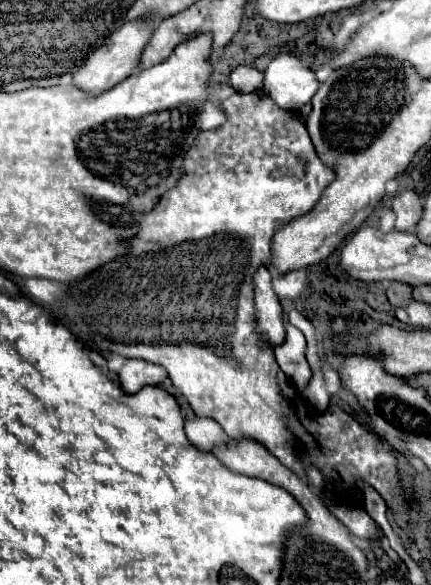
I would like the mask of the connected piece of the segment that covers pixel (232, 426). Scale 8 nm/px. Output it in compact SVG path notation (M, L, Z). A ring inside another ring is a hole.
M236 93L230 99L226 99L222 103L224 113L226 113L226 123L218 129L212 131L204 131L196 137L196 145L198 147L190 147L184 153L184 161L182 161L182 175L176 183L176 187L172 187L170 191L166 191L158 203L154 205L154 209L150 213L146 213L140 221L140 229L138 235L128 239L128 251L130 255L120 255L110 263L104 263L102 267L98 267L96 271L88 273L86 277L64 285L64 295L62 299L56 301L56 307L60 311L60 315L64 315L64 325L74 331L74 335L82 341L88 341L90 337L98 335L100 339L104 339L108 343L110 353L118 353L130 359L144 359L156 365L162 365L168 373L168 379L172 381L172 385L188 399L188 403L192 405L196 415L206 415L216 419L222 429L226 431L226 435L230 439L242 439L242 437L250 437L260 441L274 457L280 459L280 463L284 463L288 469L292 469L294 473L298 473L300 477L304 477L304 467L306 463L316 465L318 469L322 469L322 473L336 485L338 493L342 493L342 497L348 497L350 489L356 487L356 479L362 479L366 483L370 483L384 499L386 503L396 511L396 519L400 525L406 523L408 515L408 505L404 501L404 497L400 495L400 487L398 487L398 477L396 477L396 457L390 451L384 451L384 445L380 439L376 439L368 429L364 429L352 415L348 415L346 411L342 411L334 401L330 401L330 407L324 413L314 413L308 411L304 407L304 401L300 399L298 391L288 383L288 377L282 373L282 369L278 367L276 359L274 359L274 351L270 347L266 347L266 343L254 333L254 289L252 289L252 275L254 275L254 267L256 265L270 265L270 239L274 235L274 231L284 225L286 221L304 215L306 211L310 211L316 201L320 199L322 191L332 183L334 179L334 171L330 171L330 167L326 167L314 151L314 145L310 141L310 135L306 131L306 125L302 119L298 119L292 111L282 111L278 105L272 103L272 99L268 95L262 93ZM290 401L296 401L296 413L290 409ZM296 443L308 445L306 447L306 457L300 457L296 451Z

